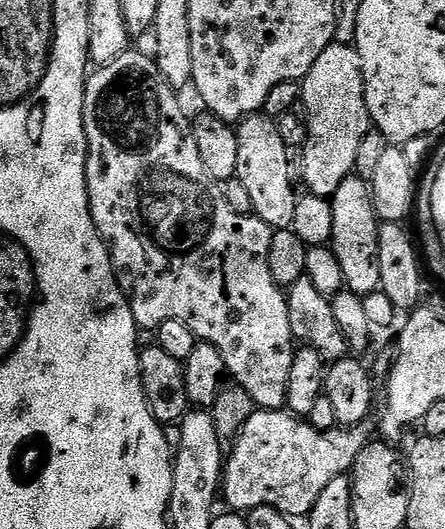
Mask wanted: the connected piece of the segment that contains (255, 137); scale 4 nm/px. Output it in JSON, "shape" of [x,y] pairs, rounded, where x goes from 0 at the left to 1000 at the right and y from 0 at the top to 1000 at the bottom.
{"shape":[[[591,216],[551,219],[528,236],[535,261],[535,314],[528,338],[553,352],[562,367],[566,397],[589,420],[598,420],[613,435],[654,433],[661,420],[661,389],[670,376],[670,361],[656,350],[656,310],[647,304],[647,272],[629,251],[618,225]]]}

